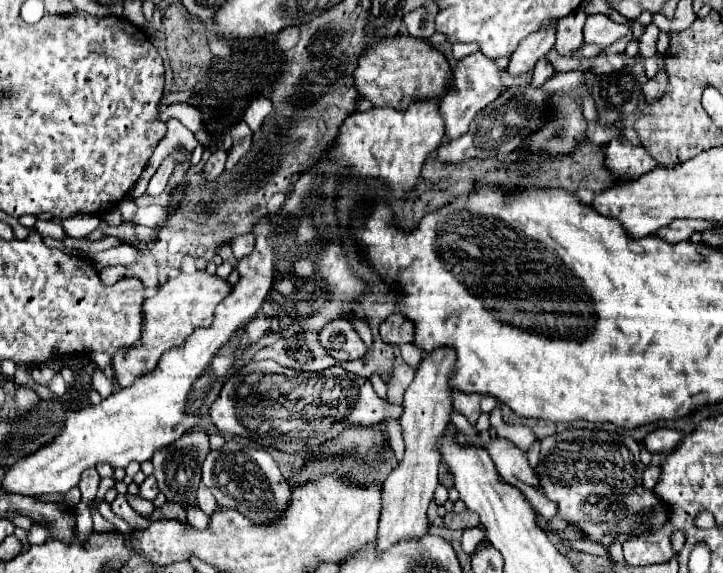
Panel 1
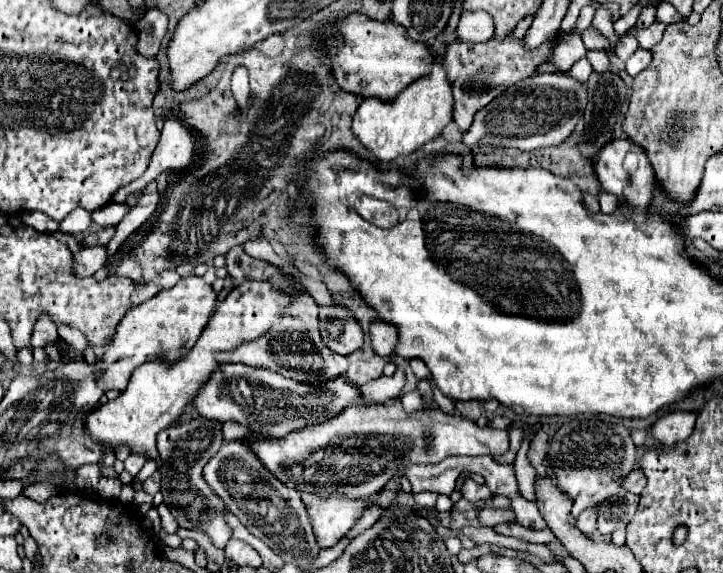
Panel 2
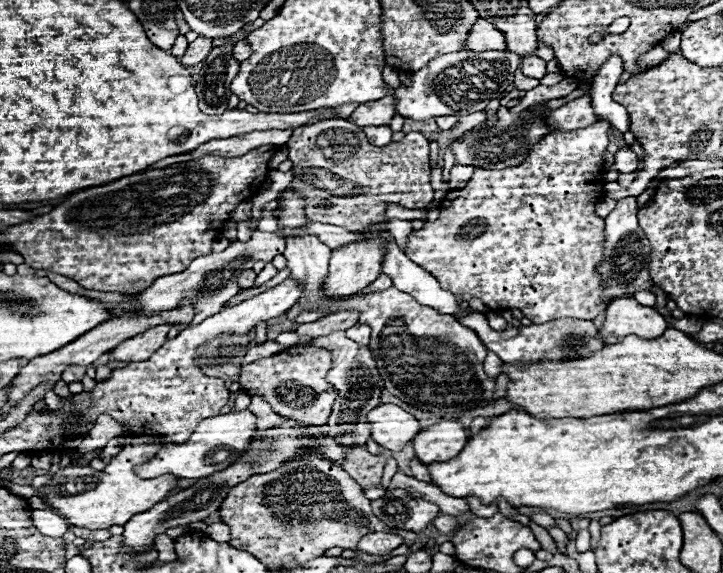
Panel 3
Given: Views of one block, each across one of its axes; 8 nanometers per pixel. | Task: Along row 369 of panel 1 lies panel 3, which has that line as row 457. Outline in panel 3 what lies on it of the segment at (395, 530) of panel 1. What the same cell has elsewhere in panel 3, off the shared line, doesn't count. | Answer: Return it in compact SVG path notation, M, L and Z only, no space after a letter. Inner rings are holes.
M442 420L418 432L418 436L414 438L414 450L416 458L422 464L446 462L458 456L466 442L468 442L466 428L462 426L460 420Z

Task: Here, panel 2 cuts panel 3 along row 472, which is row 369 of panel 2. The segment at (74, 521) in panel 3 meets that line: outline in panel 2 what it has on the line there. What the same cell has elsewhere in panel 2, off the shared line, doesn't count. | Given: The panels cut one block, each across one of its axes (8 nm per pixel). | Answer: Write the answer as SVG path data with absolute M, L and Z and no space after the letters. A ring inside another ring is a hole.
M190 276L182 278L174 288L164 290L154 298L142 302L140 306L132 308L116 326L116 334L110 344L104 346L98 354L98 372L94 372L94 380L90 380L90 384L86 384L82 392L78 392L78 400L74 400L74 416L82 416L82 412L86 412L88 416L90 410L98 406L102 394L106 394L108 390L124 392L132 372L140 364L152 360L166 360L172 364L186 356L186 352L196 344L202 330L206 328L214 312L214 304L216 292L212 290L212 286L206 284L204 278Z

